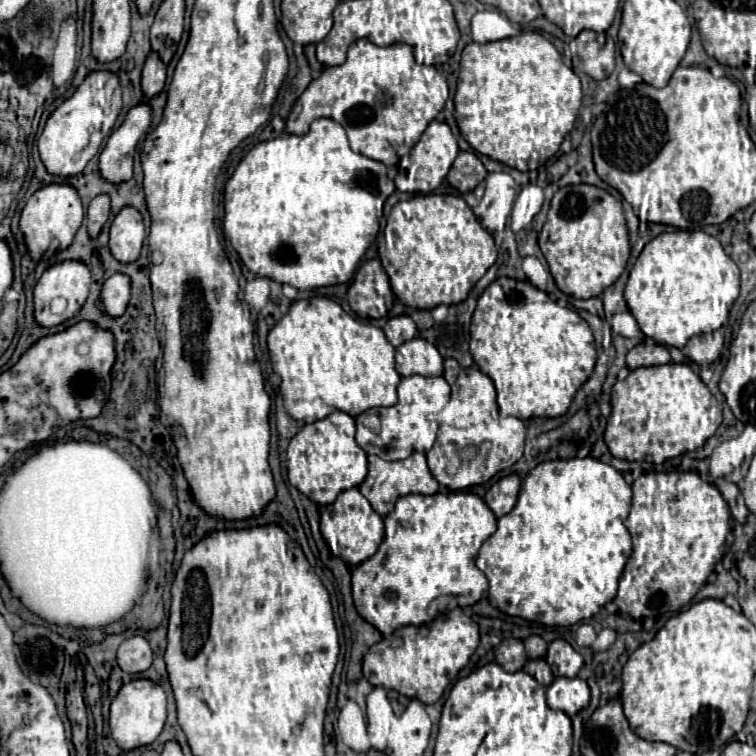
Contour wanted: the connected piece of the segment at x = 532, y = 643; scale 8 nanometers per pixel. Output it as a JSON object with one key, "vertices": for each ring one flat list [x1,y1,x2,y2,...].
{"vertices":[[530,635,530,637,526,637,524,639,524,647,526,647,526,653,528,653,528,657,530,659,536,659,536,657,544,657,544,653,546,653,546,641,542,639,542,637,538,637,538,635]]}

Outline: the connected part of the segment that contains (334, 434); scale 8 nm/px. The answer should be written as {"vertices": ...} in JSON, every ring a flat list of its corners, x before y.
{"vertices":[[344,411,304,425,288,445,288,481,318,505,330,505,338,493,358,487,366,477,366,453,354,441,354,417]]}

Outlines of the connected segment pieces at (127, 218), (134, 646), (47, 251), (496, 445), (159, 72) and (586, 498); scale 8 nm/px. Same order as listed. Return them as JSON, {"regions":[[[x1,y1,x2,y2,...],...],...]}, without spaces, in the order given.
{"regions":[[[124,207,110,225,108,247,112,257,118,263,134,263,140,255,144,235,142,215,132,207]],[[140,635,122,641,118,647,118,665,126,673,142,673,152,665,152,649]],[[48,185,38,189,28,199,20,215,20,231,24,235,24,243,32,261,42,261,46,257,50,259,58,251,68,249,78,227,82,225,82,217,84,217,82,201,76,189,72,189,70,185]],[[478,367,464,369,456,379,456,389,448,405,438,413,438,437,426,453,434,479,452,491,486,483,492,475,512,467,524,451,526,427,516,417,502,417,496,405,496,389,492,379]],[[150,53,148,61,142,69,142,93,146,99,158,95,164,89,166,83,166,65,156,57,156,53]],[[556,459,534,467,522,483,518,503,508,515,498,519,496,533,484,541,476,557,476,567,490,583,490,603,506,615,542,625,568,627,594,617,616,597,618,579,632,555,630,533,624,525,630,503,630,485,612,465,598,459]]]}

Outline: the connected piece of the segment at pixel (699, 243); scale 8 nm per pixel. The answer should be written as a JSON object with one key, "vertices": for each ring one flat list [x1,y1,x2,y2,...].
{"vertices":[[670,231,642,249,630,271,624,299,646,337,682,349,690,337,712,333,728,321,738,291,740,271,716,237,704,231]]}

